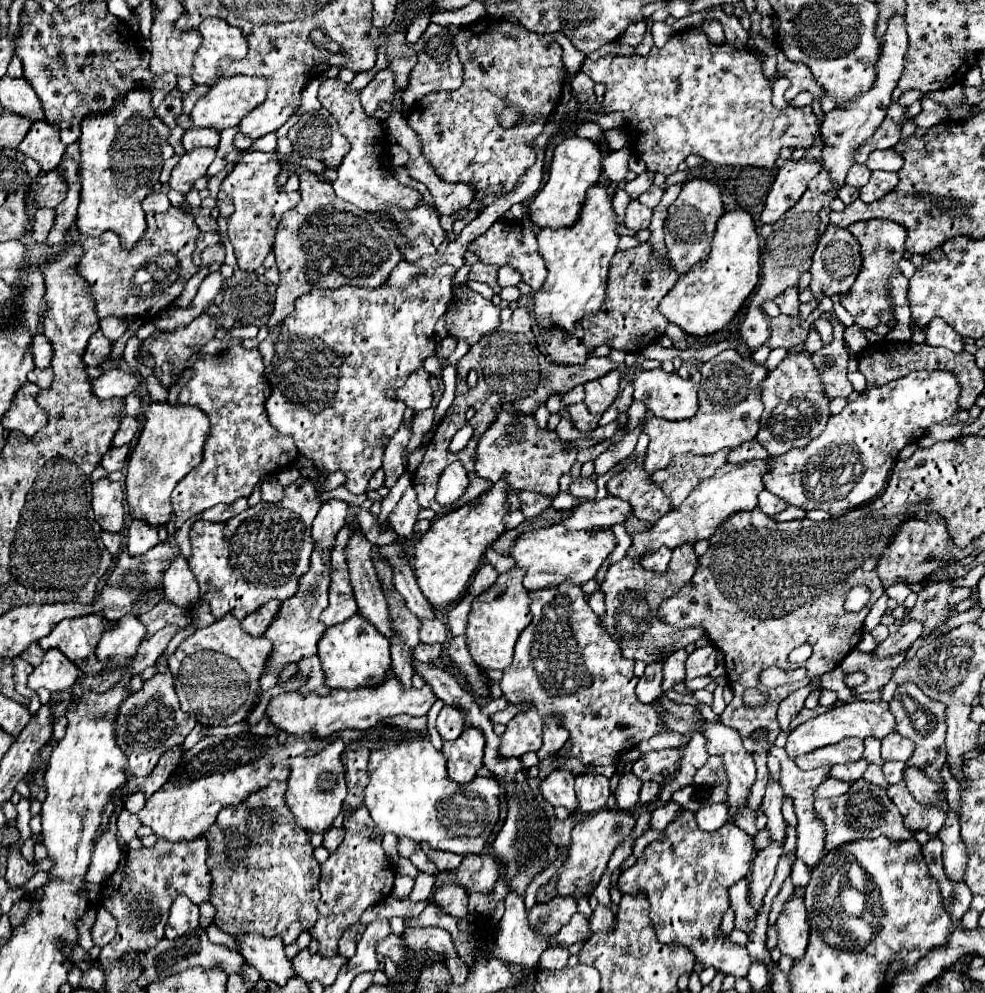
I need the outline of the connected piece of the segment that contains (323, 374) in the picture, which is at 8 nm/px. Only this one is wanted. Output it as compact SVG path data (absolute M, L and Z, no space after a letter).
M439 265L435 269L423 269L419 271L417 279L407 285L405 289L397 289L397 287L387 287L381 285L377 289L369 289L369 287L339 287L339 289L315 289L309 291L307 295L301 295L295 301L295 309L291 311L291 315L287 315L287 319L283 319L283 323L279 323L279 327L269 329L269 335L259 343L259 351L263 355L263 363L265 363L265 377L271 383L271 397L265 403L267 415L271 425L275 425L283 435L291 435L295 439L295 445L299 449L301 455L305 455L307 459L311 459L315 463L315 467L323 469L323 473L335 473L335 471L343 471L347 473L347 483L345 487L359 495L363 491L367 491L367 483L371 479L371 475L381 467L381 457L383 457L383 443L387 443L387 439L391 435L395 435L395 431L401 425L403 413L405 413L405 403L395 399L395 391L405 383L407 375L411 375L415 369L419 369L419 365L423 367L423 361L427 357L431 357L435 353L435 321L445 315L447 311L447 303L453 297L451 293L451 281L455 277L457 269L453 265Z

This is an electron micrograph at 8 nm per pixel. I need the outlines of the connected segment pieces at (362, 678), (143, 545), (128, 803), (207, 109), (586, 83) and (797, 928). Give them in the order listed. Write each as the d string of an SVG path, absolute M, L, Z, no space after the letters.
M353 615L351 619L327 629L323 639L319 641L317 655L321 659L325 683L331 689L373 687L379 685L391 669L389 639L385 635L379 635L379 631L371 627L371 623L367 623L361 615Z
M133 521L127 529L127 549L131 555L139 555L145 553L147 549L151 549L153 545L159 543L157 537L157 529L147 525L145 521Z
M139 791L126 799L124 809L130 813L137 814L145 806L146 800L147 798L144 795L144 792Z
M235 75L235 77L227 77L227 79L219 79L219 83L215 83L215 87L209 89L207 95L203 95L193 111L191 111L191 123L193 129L217 129L223 131L227 127L237 127L241 123L241 119L257 105L261 105L265 101L265 91L267 91L267 79L259 79L259 77L247 77L247 75Z
M577 73L571 81L571 87L573 87L573 95L579 103L585 103L589 99L589 95L593 95L593 81L589 77L585 77L583 73Z
M791 897L783 911L779 913L779 919L775 921L779 943L783 955L789 955L793 961L801 959L807 943L809 943L809 923L807 923L807 909L801 897Z

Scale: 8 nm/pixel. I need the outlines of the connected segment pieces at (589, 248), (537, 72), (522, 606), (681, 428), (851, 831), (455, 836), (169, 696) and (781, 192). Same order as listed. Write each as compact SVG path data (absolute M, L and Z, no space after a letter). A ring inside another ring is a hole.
M593 185L587 191L585 205L581 209L579 221L565 229L541 229L537 233L539 253L545 259L547 279L539 291L533 293L533 315L541 331L563 331L571 337L577 323L587 315L593 315L605 299L609 261L617 251L619 235L615 233L615 213L607 189L603 185Z
M489 17L481 23L473 23L473 25L467 25L467 27L461 27L457 37L455 37L455 47L459 51L459 59L463 61L463 67L465 67L465 73L463 73L463 85L457 89L457 91L437 91L437 93L431 93L431 95L425 95L423 99L419 99L419 103L415 103L415 107L411 107L409 111L409 117L407 117L407 123L409 127L419 135L419 141L423 143L423 155L425 159L431 163L431 167L435 167L435 173L447 181L447 183L471 183L475 187L475 199L483 199L485 195L499 195L499 193L507 193L511 191L519 177L527 171L527 167L531 167L535 163L535 151L533 151L533 141L543 133L543 127L545 123L553 117L555 113L555 107L559 105L559 99L561 99L561 89L563 89L563 83L565 83L565 69L563 69L563 63L561 63L561 45L551 37L551 35L539 35L539 33L531 33L527 31L525 27L521 25L515 25L507 19L501 19L501 17ZM507 105L515 105L523 111L523 121L513 127L513 129L503 129L497 121L499 113L507 107Z
M513 567L507 573L501 573L499 579L483 591L471 607L469 621L467 621L467 649L473 657L473 661L479 667L491 667L491 669L505 669L513 661L513 647L521 631L531 623L531 611L529 611L529 591L523 587L523 569Z
M737 349L721 351L703 363L697 415L687 421L667 421L659 417L645 421L643 431L651 437L645 457L645 471L653 473L657 469L665 469L669 461L681 453L707 455L717 453L725 447L733 449L739 447L739 443L755 439L759 431L759 417L763 413L759 387L765 377L767 367L753 363L751 357L741 357Z
M859 779L851 787L849 793L839 795L833 801L831 799L815 799L815 811L827 829L825 853L833 851L835 847L839 847L843 843L855 841L855 839L873 839L873 837L883 835L893 841L905 841L915 835L915 833L911 833L911 829L907 829L903 825L903 815L899 813L895 803L891 803L887 791L873 783L867 783L865 779Z
M419 737L401 743L389 743L383 749L371 753L369 761L369 785L365 789L365 807L375 821L375 835L395 833L405 835L417 843L429 843L433 849L451 853L481 853L495 823L499 821L499 783L491 777L477 777L467 785L455 785L447 777L447 765L441 751L437 751L429 737Z
M169 671L157 673L155 677L145 681L141 691L133 693L123 701L123 707L119 707L119 719L115 719L115 741L119 743L119 747L123 747L123 753L129 759L125 767L127 775L129 777L149 775L155 769L159 757L167 749L183 743L183 739L193 731L195 725L197 725L195 717L189 717L179 707L173 677Z
M789 157L785 165L779 169L771 185L765 207L761 211L761 223L775 223L787 209L791 209L801 199L809 181L819 171L821 171L821 163L817 159L815 161L809 161L809 159L795 161L793 157Z

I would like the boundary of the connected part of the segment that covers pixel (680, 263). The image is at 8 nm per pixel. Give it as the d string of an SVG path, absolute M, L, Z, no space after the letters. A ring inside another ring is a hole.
M693 179L683 183L681 193L677 201L669 207L669 215L665 219L665 245L669 249L669 261L679 275L691 271L695 263L707 259L711 251L715 225L723 213L725 211L723 211L721 193L715 183L709 183L703 179ZM687 207L693 207L693 209L687 209Z

